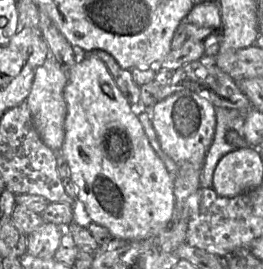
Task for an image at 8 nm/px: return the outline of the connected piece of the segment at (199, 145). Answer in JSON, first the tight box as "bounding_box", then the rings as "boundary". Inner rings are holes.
{"bounding_box":[151,91,215,167],"boundary":[[[179,91],[151,108],[152,125],[162,151],[179,167],[185,162],[203,165],[215,130],[215,106],[191,91]]]}

